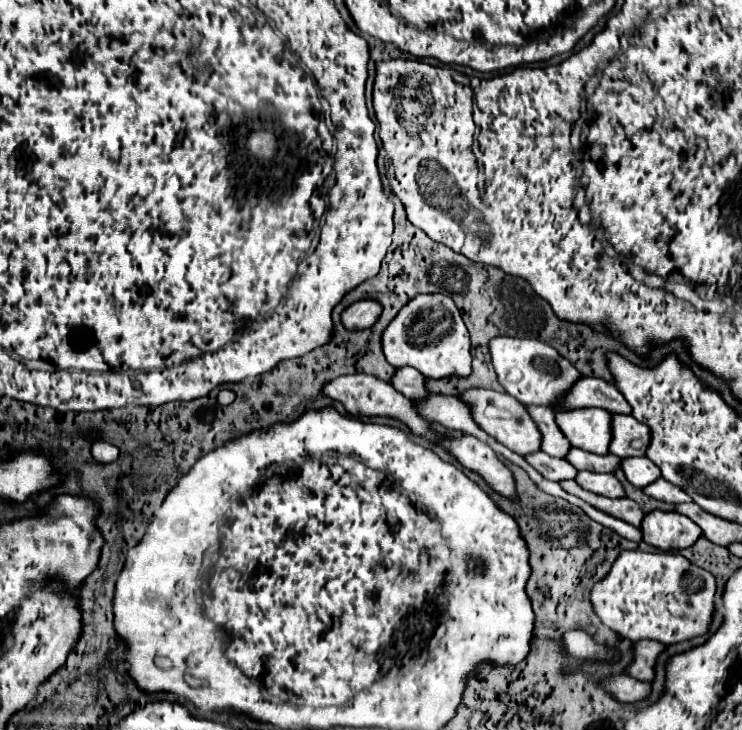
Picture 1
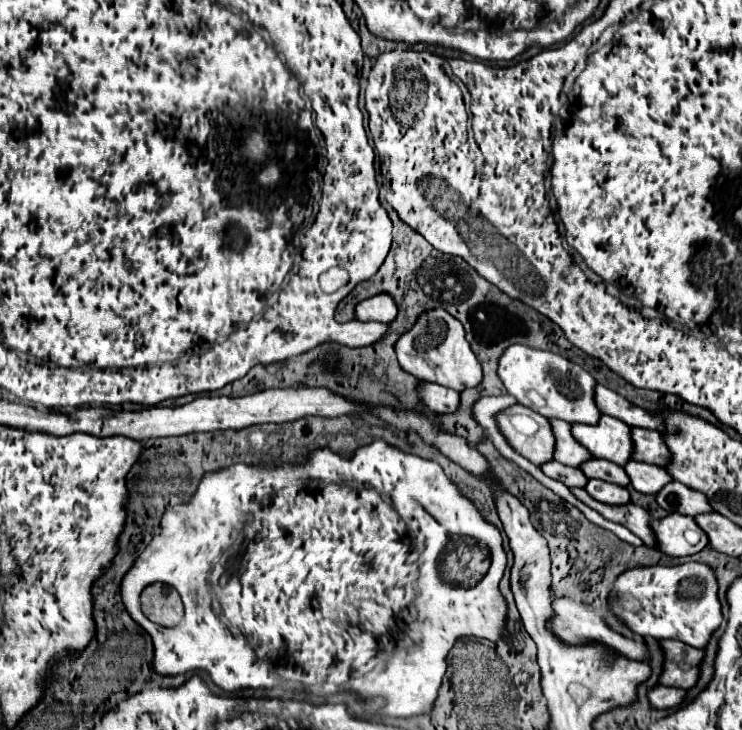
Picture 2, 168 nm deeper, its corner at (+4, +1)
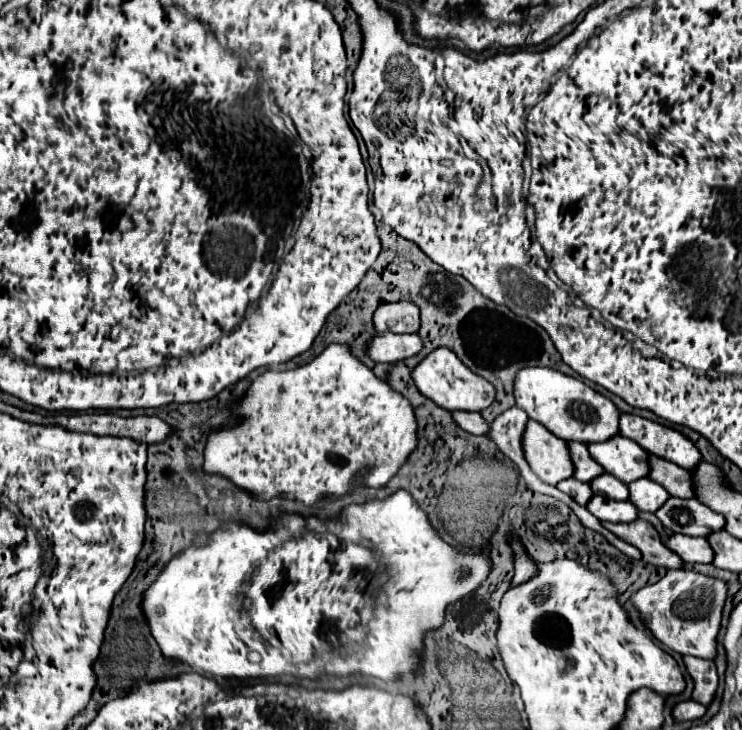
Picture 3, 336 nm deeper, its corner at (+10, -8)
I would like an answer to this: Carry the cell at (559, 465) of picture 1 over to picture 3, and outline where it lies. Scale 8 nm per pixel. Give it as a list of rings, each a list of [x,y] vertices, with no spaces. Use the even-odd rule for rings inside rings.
[[[568,478],[568,480],[562,480],[562,482],[558,482],[558,486],[556,486],[558,490],[562,490],[562,492],[566,492],[568,496],[572,496],[578,504],[586,504],[586,500],[590,500],[590,496],[592,496],[592,492],[590,492],[590,486],[588,484],[584,484],[584,482],[580,482],[580,480],[576,480],[576,478]]]

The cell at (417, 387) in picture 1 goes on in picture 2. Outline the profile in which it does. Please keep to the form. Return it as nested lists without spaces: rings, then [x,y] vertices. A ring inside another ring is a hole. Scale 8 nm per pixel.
[[[422,381],[418,393],[420,393],[420,399],[424,401],[424,405],[436,413],[456,413],[460,407],[460,393],[458,391]]]

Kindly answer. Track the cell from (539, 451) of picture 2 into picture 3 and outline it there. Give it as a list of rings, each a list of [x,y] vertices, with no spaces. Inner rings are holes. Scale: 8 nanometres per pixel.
[[[528,420],[522,434],[524,458],[532,472],[546,484],[558,484],[572,476],[574,466],[570,466],[570,454],[566,452],[566,442],[546,432],[542,424]]]

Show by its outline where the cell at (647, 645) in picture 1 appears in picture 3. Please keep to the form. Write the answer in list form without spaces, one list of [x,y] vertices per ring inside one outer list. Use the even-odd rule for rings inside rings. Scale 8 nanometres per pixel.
[[[682,656],[686,670],[690,674],[690,678],[694,680],[694,690],[692,690],[692,700],[708,706],[716,686],[718,686],[718,674],[716,674],[716,666],[712,660],[702,660],[702,658],[694,658],[694,656]]]

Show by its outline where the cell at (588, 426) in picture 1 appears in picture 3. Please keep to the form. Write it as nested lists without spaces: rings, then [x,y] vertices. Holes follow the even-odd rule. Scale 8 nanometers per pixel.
[[[614,434],[610,440],[598,444],[588,444],[588,452],[608,474],[614,474],[624,484],[648,474],[646,450],[620,434]]]

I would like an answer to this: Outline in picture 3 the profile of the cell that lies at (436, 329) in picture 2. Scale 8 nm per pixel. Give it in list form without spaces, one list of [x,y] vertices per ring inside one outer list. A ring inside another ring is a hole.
[[[436,348],[412,370],[410,374],[416,388],[444,410],[470,410],[478,412],[494,402],[494,386],[476,376],[450,348]]]

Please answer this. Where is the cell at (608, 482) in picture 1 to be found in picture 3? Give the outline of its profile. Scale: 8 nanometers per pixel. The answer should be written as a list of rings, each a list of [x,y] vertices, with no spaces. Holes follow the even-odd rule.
[[[594,496],[586,508],[590,510],[590,514],[594,514],[598,520],[608,520],[608,522],[632,522],[638,516],[638,510],[634,508],[634,504],[630,504],[630,500],[610,500],[604,496]]]

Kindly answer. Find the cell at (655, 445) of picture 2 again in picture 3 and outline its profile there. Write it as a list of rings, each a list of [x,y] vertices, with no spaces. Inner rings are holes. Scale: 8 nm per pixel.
[[[648,454],[648,464],[650,464],[648,478],[664,486],[670,492],[670,496],[678,496],[678,498],[694,496],[690,484],[690,470],[680,468],[670,460],[660,460],[654,454]]]

